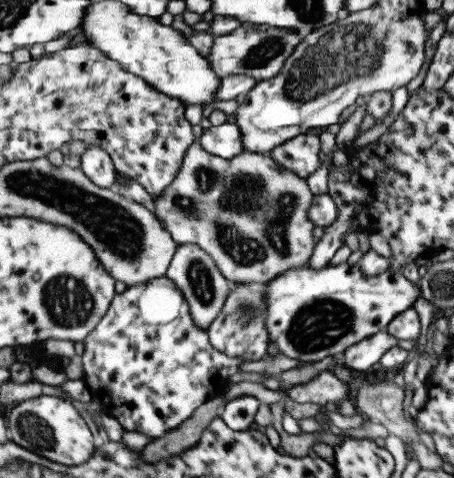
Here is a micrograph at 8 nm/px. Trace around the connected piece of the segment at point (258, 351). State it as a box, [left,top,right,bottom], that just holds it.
[206,283,269,361]

